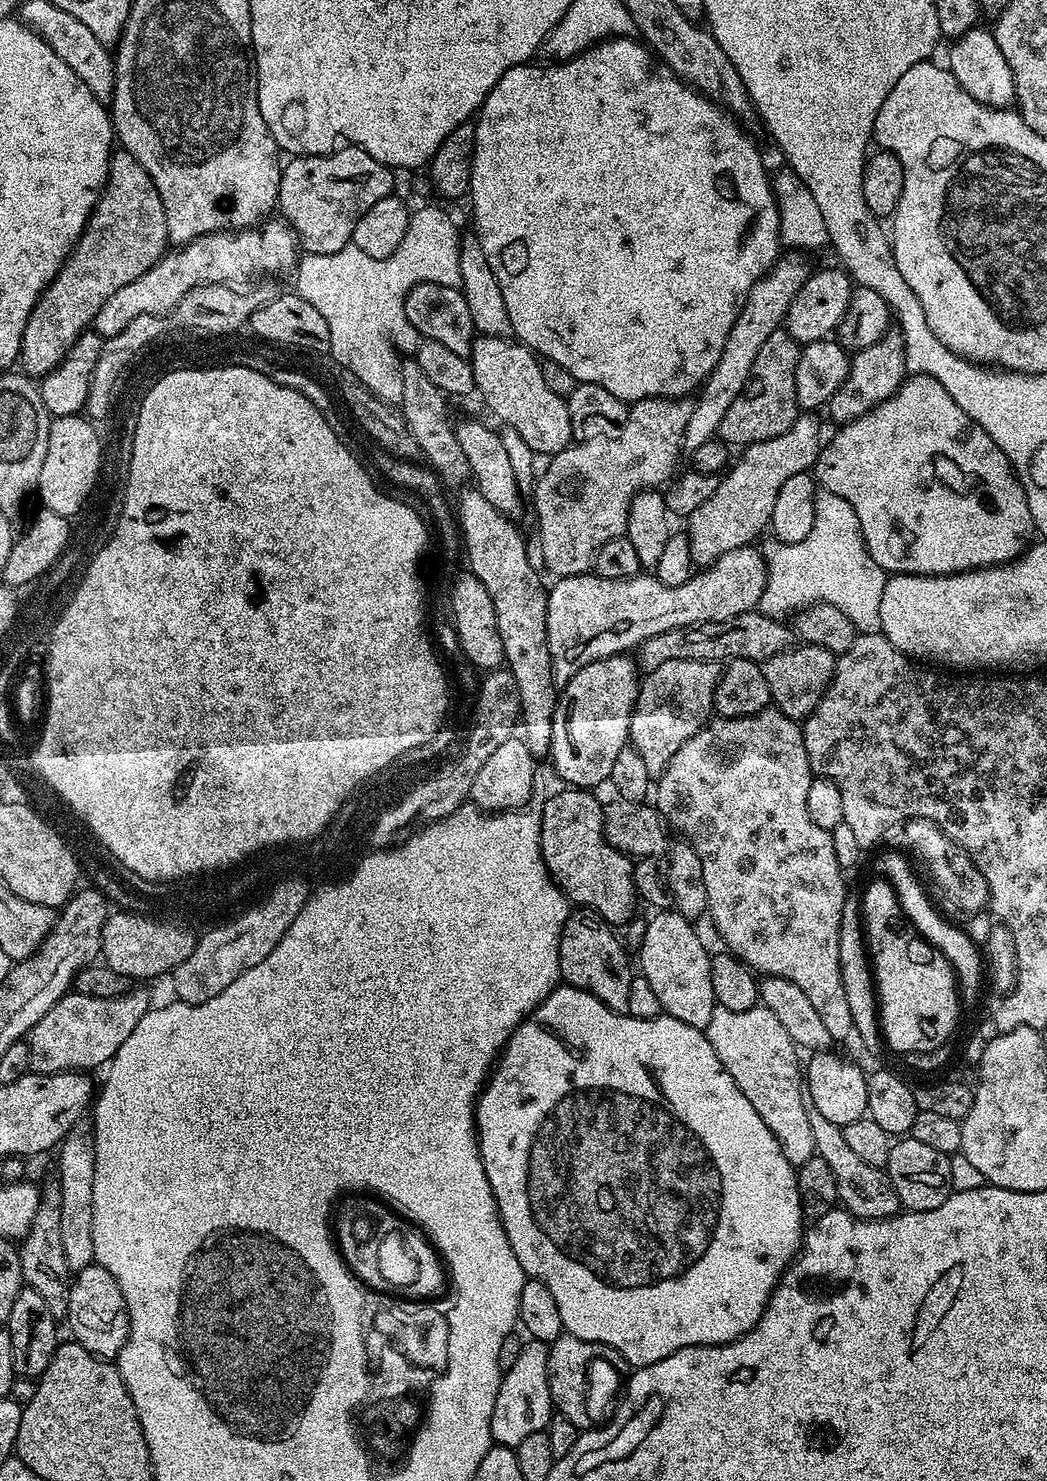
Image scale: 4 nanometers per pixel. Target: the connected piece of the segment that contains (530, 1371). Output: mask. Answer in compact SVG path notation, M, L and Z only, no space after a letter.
M529 1339L521 1343L518 1359L500 1378L498 1398L494 1402L494 1414L490 1418L492 1439L496 1444L517 1448L530 1434L545 1431L554 1415L548 1381L548 1344Z

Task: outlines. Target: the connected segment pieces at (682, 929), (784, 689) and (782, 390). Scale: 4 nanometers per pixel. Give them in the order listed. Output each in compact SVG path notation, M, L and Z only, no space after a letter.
M660 910L644 928L644 937L640 940L640 964L638 960L639 975L650 982L655 996L658 997L661 1009L667 1015L678 1018L678 1022L686 1022L690 1026L704 1030L710 1022L710 1014L718 1007L714 998L714 986L710 986L710 962L712 956L706 945L700 941L696 933L697 925L688 920L682 913L675 910Z
M797 643L784 652L774 654L774 658L766 658L760 664L762 674L766 674L766 682L770 685L772 704L786 718L803 722L812 715L812 711L822 702L826 690L836 673L837 653L826 650L817 644Z
M783 327L776 328L774 334L766 338L762 350L758 350L758 358L754 358L747 388L742 395L734 398L730 410L726 410L722 418L719 439L729 446L747 446L766 442L766 438L778 438L778 434L786 434L786 430L794 426L802 412L794 394L794 370L798 370L801 347Z

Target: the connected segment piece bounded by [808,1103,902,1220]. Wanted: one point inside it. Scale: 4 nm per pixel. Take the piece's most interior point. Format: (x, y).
(866, 1192)

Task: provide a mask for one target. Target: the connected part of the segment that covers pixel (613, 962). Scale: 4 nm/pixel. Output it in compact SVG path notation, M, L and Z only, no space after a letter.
M576 910L569 915L564 927L560 929L560 978L569 988L586 990L594 994L612 1012L627 1013L630 1006L630 982L634 975L634 964L628 961L624 944L615 936L613 925L596 912Z

